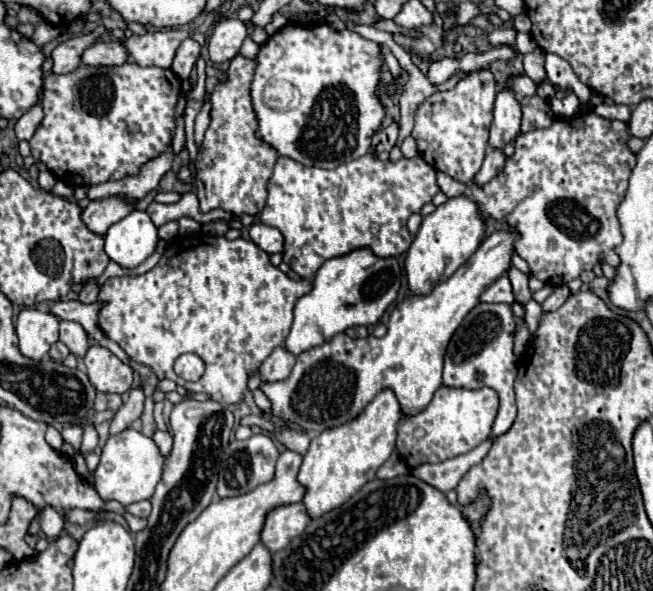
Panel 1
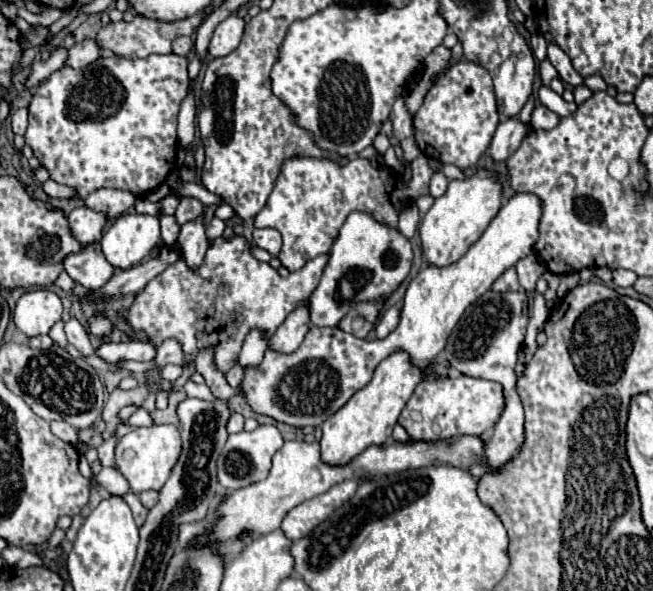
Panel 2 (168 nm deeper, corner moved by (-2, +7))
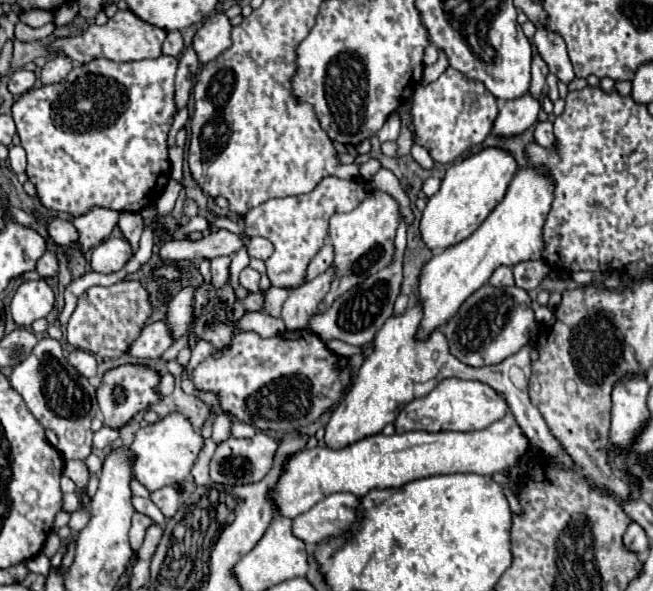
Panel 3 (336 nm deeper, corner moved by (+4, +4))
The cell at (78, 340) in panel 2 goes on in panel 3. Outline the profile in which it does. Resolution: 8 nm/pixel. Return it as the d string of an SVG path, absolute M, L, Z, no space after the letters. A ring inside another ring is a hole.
M79 348L73 350L73 352L69 354L69 362L79 370L81 376L93 378L93 376L97 374L97 362L95 362L93 354L87 352L87 350L79 350Z

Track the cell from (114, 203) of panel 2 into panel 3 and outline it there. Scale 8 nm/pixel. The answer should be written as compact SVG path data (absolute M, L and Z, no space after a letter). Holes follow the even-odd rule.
M93 206L89 208L89 212L75 216L73 224L75 228L79 228L79 234L81 234L79 238L81 252L87 252L95 244L103 242L115 228L117 220L119 220L119 212L105 206Z

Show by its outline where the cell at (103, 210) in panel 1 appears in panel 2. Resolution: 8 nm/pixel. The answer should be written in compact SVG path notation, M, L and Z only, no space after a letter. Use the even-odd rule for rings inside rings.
M83 205L75 207L69 213L67 221L69 221L69 229L71 229L73 237L77 237L77 241L81 241L83 245L101 241L103 229L107 225L107 217L103 213L95 213Z

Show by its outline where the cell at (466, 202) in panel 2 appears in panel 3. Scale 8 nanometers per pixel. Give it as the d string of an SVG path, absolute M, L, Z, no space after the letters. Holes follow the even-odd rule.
M485 148L467 160L451 164L441 180L441 190L429 198L419 222L419 232L425 246L429 250L445 250L469 238L479 224L483 224L489 212L503 200L515 170L517 164L513 156L499 148Z

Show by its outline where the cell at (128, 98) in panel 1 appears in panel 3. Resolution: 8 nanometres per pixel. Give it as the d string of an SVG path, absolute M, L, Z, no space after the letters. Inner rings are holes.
M159 56L155 60L139 60L139 62L113 62L113 60L97 58L97 60L91 60L89 64L73 68L69 76L63 78L61 82L35 86L15 100L13 120L17 124L21 146L27 152L27 174L29 174L29 180L35 182L39 200L47 210L65 212L71 216L79 216L79 212L87 212L87 208L91 206L109 206L119 212L141 212L143 208L157 202L171 172L171 162L167 156L167 134L175 118L175 72L177 72L177 58L173 56Z

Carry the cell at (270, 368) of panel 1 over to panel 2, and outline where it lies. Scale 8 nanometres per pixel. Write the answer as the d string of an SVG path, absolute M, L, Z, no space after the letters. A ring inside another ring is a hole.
M303 301L289 313L285 323L273 333L269 347L281 353L293 353L301 345L305 333L309 331L309 325L311 325L309 303Z

